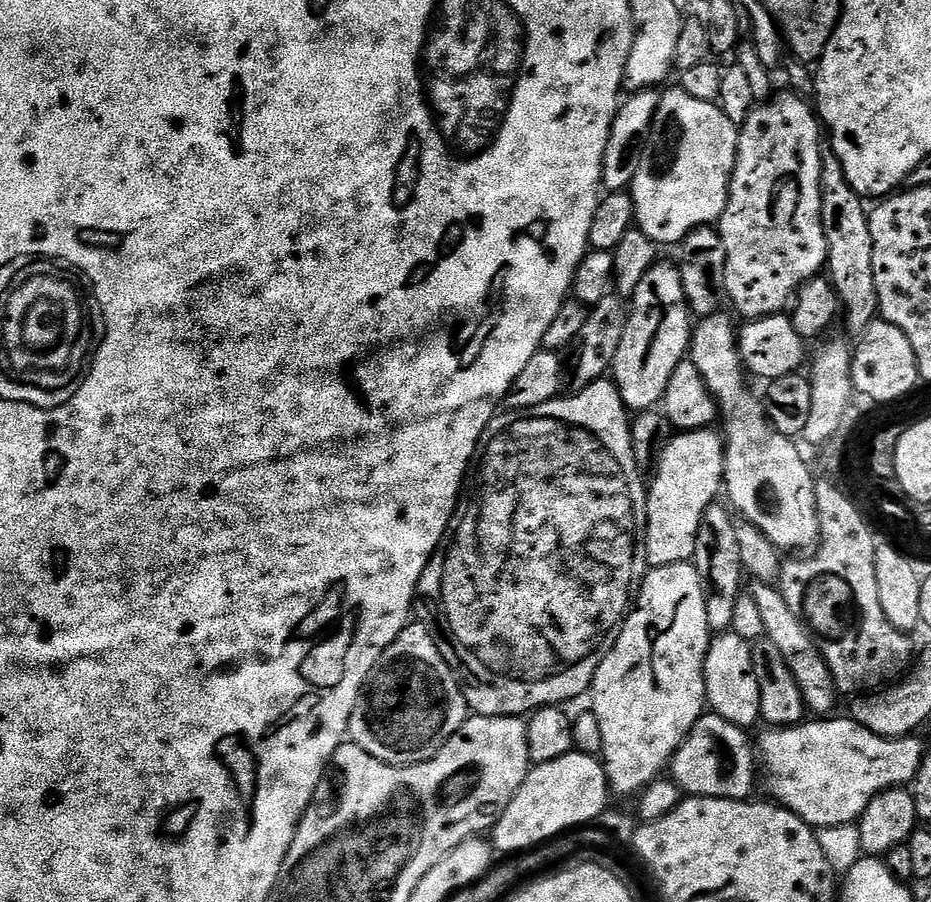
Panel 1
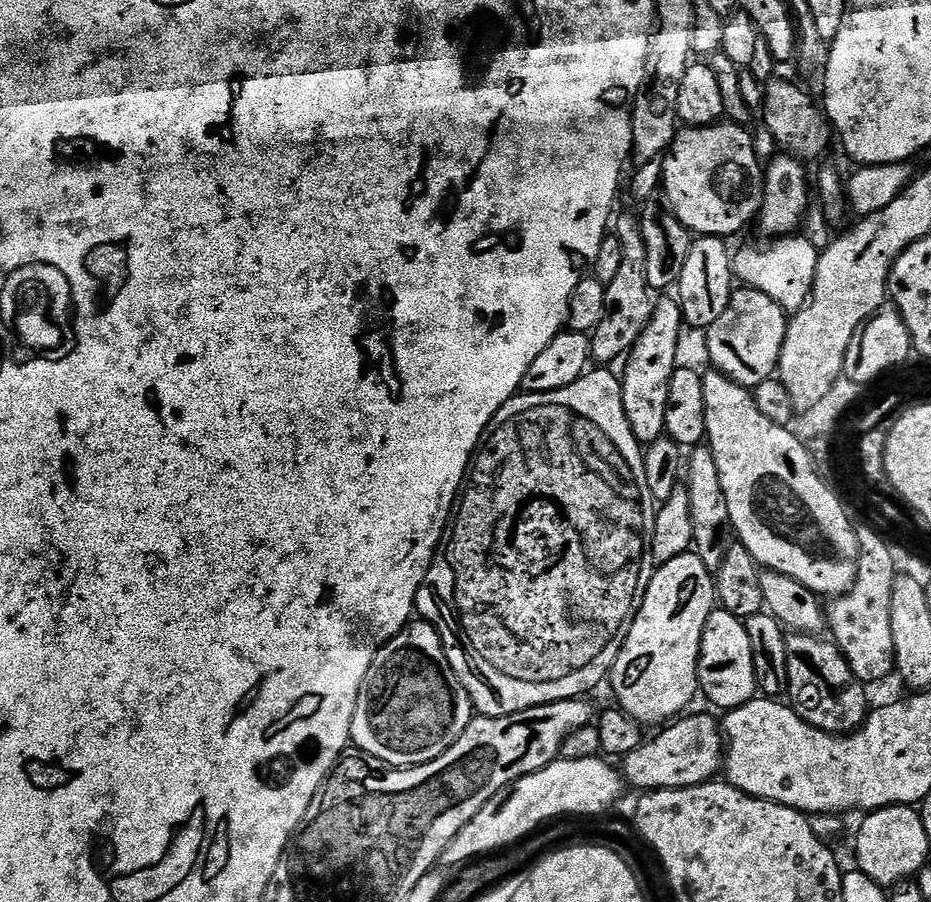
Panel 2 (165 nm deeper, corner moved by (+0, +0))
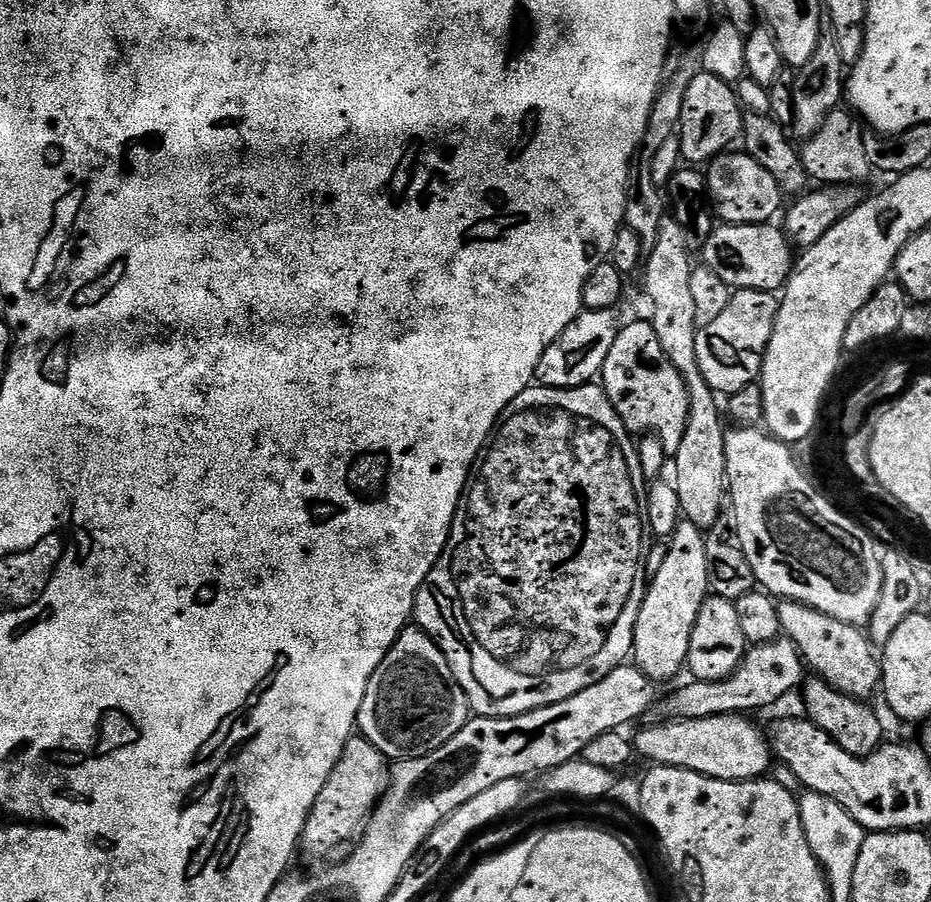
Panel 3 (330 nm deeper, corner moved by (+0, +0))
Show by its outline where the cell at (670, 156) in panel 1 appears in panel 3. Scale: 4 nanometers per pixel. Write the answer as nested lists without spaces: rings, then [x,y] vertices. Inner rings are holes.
[[[743,150],[725,151],[707,165],[706,196],[712,199],[715,215],[720,215],[724,224],[766,224],[776,211],[781,211],[782,193],[778,182]]]

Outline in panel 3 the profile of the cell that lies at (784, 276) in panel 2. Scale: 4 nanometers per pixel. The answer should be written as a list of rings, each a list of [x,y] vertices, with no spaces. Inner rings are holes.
[[[775,223],[724,224],[713,227],[702,245],[703,267],[714,270],[733,290],[749,288],[759,292],[779,293],[788,283],[794,267],[793,245]]]

